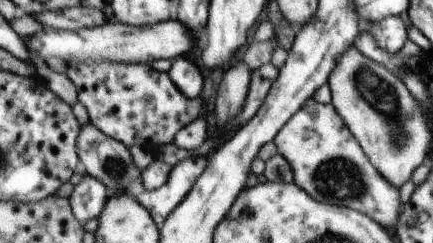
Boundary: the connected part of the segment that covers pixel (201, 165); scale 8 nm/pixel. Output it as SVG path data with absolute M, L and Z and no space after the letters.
M211 155L182 161L173 168L171 179L165 187L155 191L146 190L138 195L143 205L154 215L159 226L163 227L169 216L189 197L189 192L193 191L201 175L207 171L209 159Z

